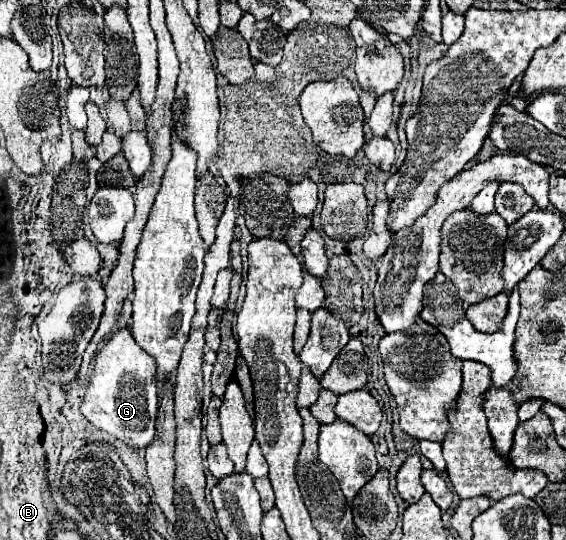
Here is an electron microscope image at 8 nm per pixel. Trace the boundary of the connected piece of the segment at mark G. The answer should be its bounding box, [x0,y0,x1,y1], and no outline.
[80,328,158,450]

